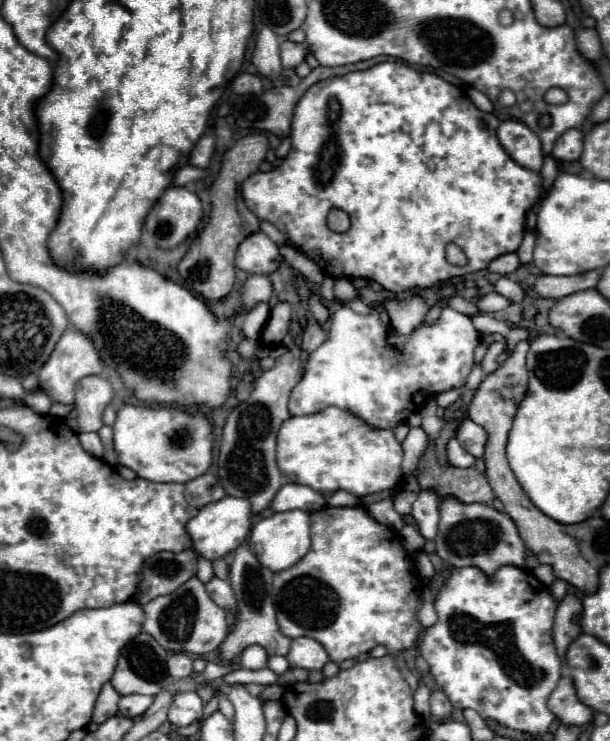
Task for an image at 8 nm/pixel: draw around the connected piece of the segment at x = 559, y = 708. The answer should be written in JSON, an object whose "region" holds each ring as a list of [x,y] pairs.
{"region":[[[569,675],[561,677],[557,689],[549,697],[549,709],[559,717],[565,725],[587,725],[593,719],[593,709],[583,705],[573,687],[573,679]]]}

